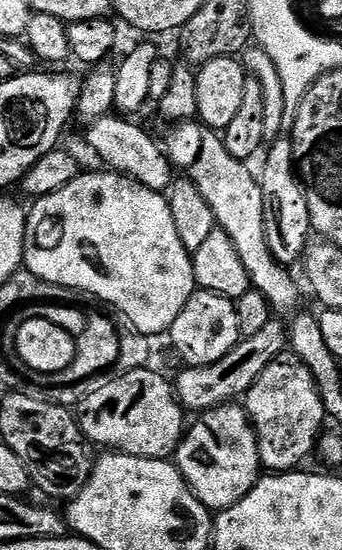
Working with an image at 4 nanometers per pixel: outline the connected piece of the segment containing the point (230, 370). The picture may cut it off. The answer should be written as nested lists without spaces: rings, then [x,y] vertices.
[[[273,318],[252,337],[240,339],[228,356],[222,357],[216,364],[207,366],[184,367],[177,380],[174,381],[176,398],[180,405],[188,411],[202,412],[226,405],[237,396],[244,397],[255,385],[257,376],[265,370],[269,363],[276,361],[288,347],[286,323]]]

